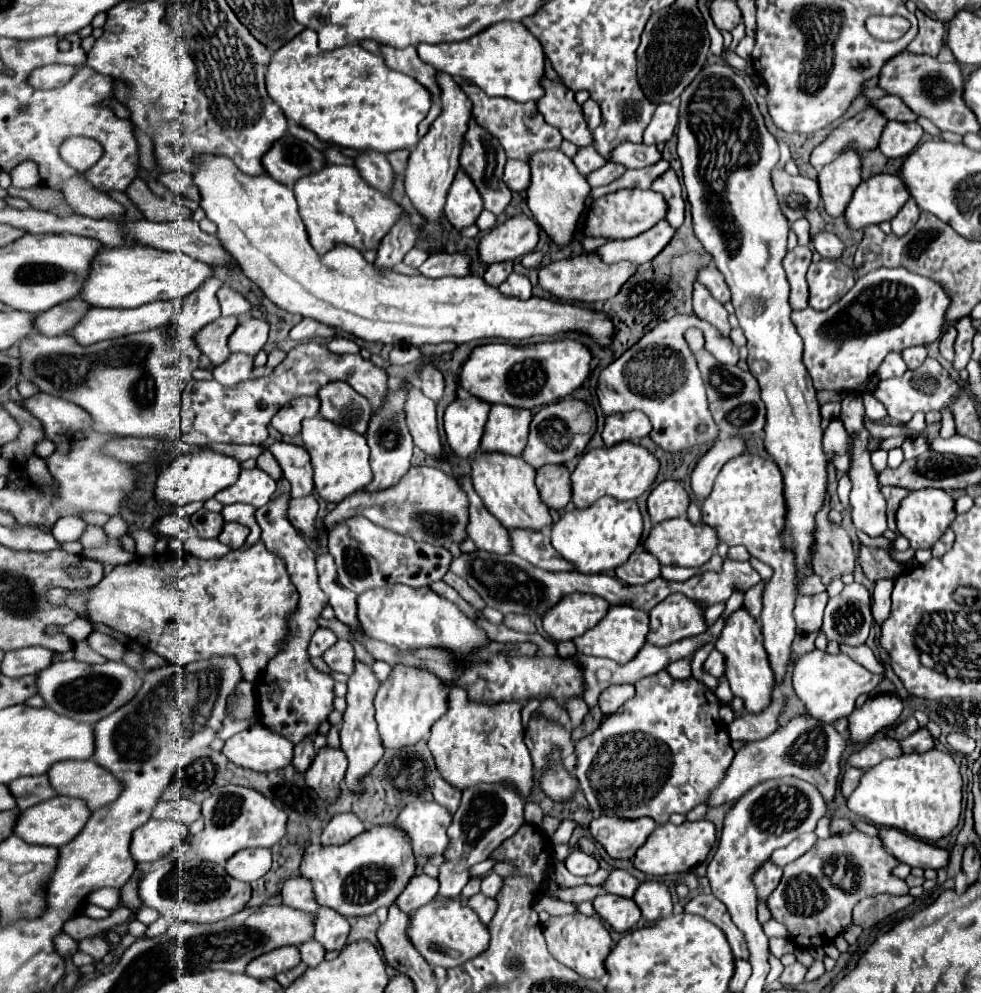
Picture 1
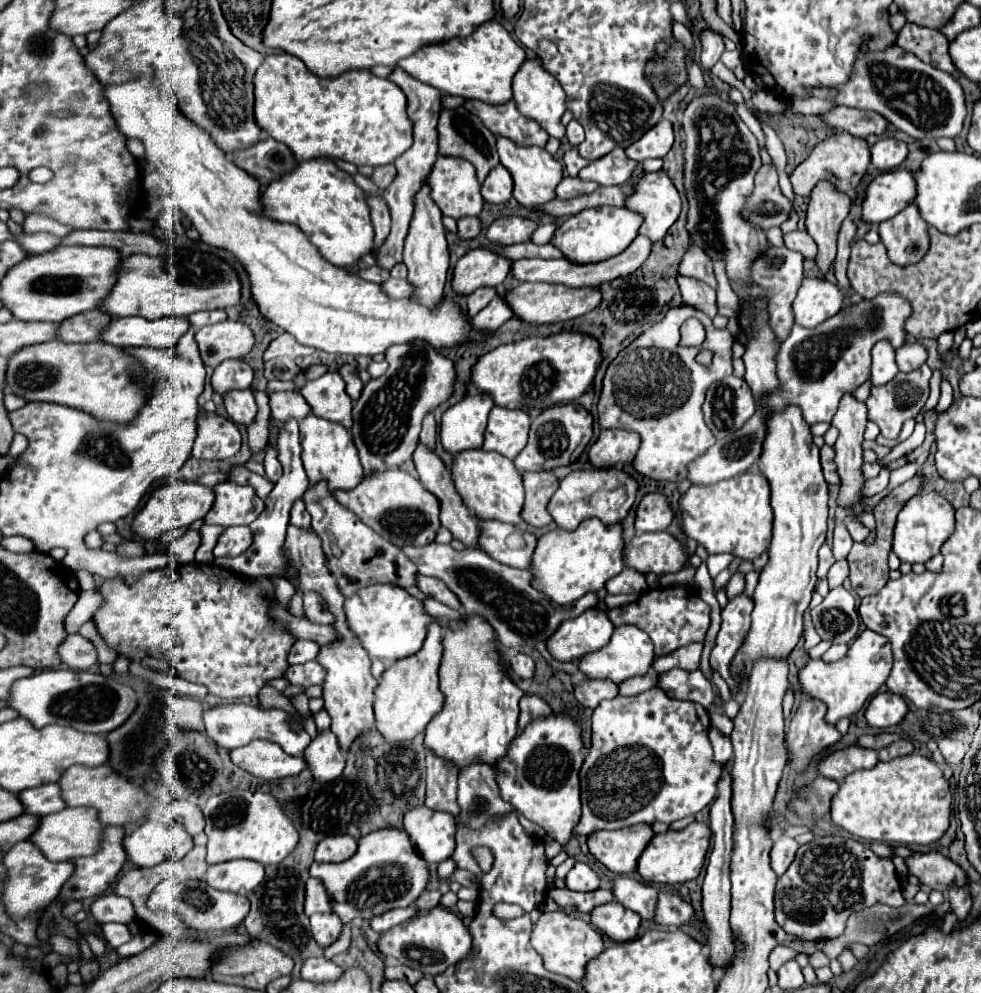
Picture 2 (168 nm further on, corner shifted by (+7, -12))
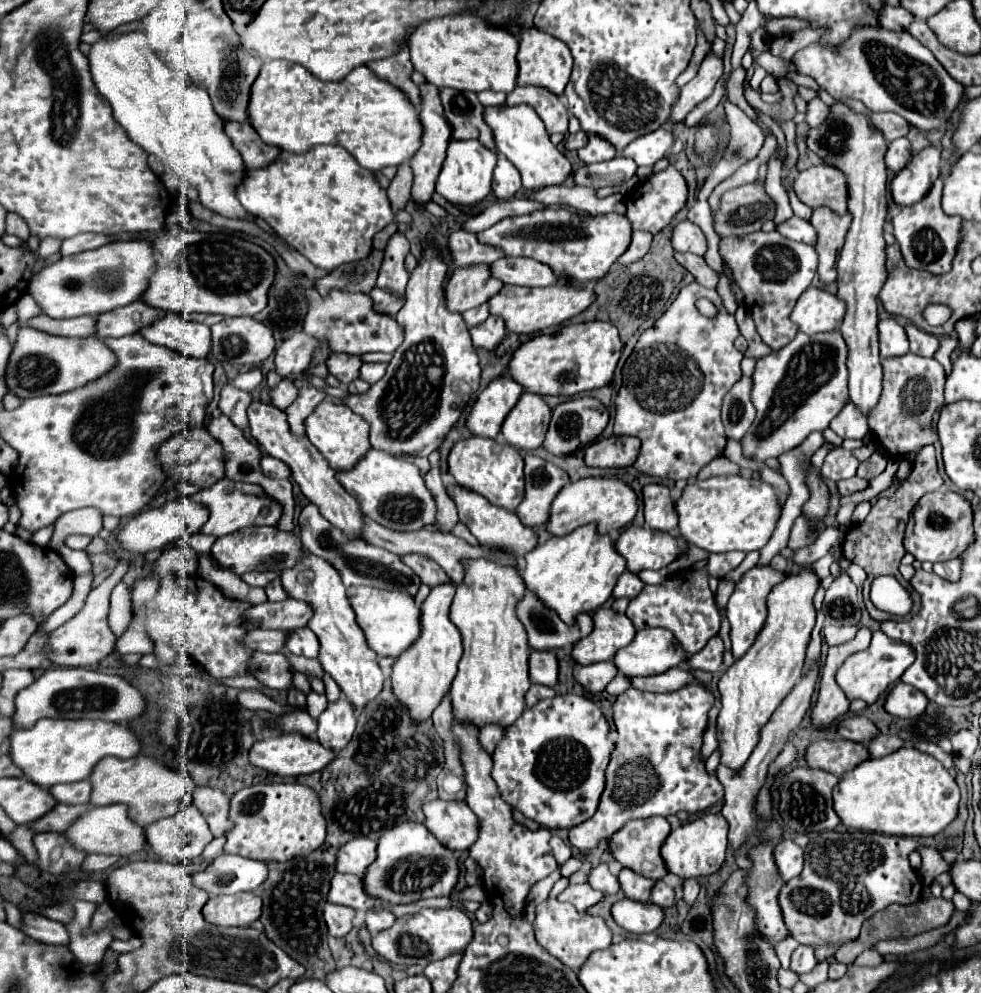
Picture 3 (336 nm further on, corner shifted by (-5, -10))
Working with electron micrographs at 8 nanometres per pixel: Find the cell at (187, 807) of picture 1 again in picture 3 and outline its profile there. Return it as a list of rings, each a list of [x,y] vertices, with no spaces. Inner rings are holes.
[[[196,786],[194,790],[194,804],[202,810],[202,814],[208,820],[208,826],[212,830],[212,834],[224,836],[234,824],[228,818],[228,810],[230,810],[230,796],[226,796],[220,788],[212,788],[212,786]]]

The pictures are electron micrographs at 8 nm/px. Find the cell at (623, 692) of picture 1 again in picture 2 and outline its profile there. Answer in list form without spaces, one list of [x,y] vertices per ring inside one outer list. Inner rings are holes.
[[[584,678],[582,682],[574,684],[574,696],[584,708],[596,708],[602,700],[612,700],[618,696],[618,684],[610,680],[590,680]]]

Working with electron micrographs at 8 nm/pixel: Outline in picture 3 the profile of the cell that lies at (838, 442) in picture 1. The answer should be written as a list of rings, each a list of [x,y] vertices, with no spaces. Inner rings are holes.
[[[848,400],[846,406],[840,410],[840,414],[830,422],[830,428],[840,438],[852,438],[852,440],[862,440],[868,432],[866,416],[862,416],[860,408],[854,406],[852,400]]]

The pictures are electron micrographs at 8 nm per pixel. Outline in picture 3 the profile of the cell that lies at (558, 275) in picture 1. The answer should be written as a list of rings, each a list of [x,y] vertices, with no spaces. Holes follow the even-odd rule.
[[[572,284],[566,286],[548,286],[548,288],[518,288],[504,286],[498,294],[488,300],[490,314],[500,316],[506,322],[506,330],[514,334],[532,334],[556,324],[562,324],[580,312],[584,312],[594,302],[594,292],[590,288],[576,288]]]

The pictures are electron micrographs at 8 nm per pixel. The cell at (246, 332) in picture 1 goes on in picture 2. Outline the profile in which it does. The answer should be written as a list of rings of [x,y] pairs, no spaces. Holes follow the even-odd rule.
[[[232,358],[222,362],[212,376],[212,388],[218,394],[226,394],[234,388],[248,388],[252,384],[254,370],[240,358]]]

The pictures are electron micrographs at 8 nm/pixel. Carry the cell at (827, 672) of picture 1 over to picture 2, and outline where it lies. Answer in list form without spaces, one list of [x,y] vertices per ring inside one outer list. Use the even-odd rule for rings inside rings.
[[[866,628],[856,638],[856,644],[850,646],[846,658],[830,664],[822,660],[808,660],[806,666],[800,668],[798,672],[798,682],[800,682],[800,690],[808,698],[814,698],[826,704],[828,710],[824,720],[828,724],[836,724],[838,720],[850,718],[852,714],[856,714],[886,682],[890,670],[892,670],[892,648],[888,638]]]

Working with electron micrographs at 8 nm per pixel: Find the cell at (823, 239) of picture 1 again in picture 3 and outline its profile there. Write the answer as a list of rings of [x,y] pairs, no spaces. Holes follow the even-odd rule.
[[[792,216],[786,222],[778,224],[776,230],[784,238],[790,238],[790,240],[798,240],[798,242],[806,242],[806,244],[814,244],[816,242],[816,232],[810,226],[810,222],[808,220],[802,220],[798,216]]]

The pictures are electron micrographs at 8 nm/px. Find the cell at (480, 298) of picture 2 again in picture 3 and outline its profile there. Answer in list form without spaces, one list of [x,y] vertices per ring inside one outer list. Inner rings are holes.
[[[486,304],[462,314],[462,318],[464,318],[464,322],[466,322],[468,326],[478,326],[478,324],[482,324],[488,316],[490,316],[490,314],[488,314],[488,310],[486,310]]]

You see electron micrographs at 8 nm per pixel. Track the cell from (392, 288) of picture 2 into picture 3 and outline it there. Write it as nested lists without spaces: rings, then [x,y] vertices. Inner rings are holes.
[[[376,288],[370,292],[370,298],[376,306],[374,308],[376,312],[392,316],[392,318],[394,318],[394,314],[398,314],[398,310],[402,308],[402,302],[404,302],[404,298],[396,298],[396,294],[386,294],[386,292],[380,292]]]

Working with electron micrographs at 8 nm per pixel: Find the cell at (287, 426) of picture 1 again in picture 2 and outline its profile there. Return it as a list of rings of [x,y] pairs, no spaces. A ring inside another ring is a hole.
[[[276,392],[270,394],[270,408],[272,408],[272,416],[276,420],[280,420],[282,424],[288,420],[304,420],[312,408],[306,404],[306,400],[302,398],[300,392]]]

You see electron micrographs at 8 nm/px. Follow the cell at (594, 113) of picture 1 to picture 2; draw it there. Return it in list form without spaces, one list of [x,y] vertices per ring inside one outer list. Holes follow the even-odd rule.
[[[572,120],[568,126],[566,126],[566,138],[572,146],[578,146],[582,140],[584,140],[584,128],[580,126],[578,120]]]

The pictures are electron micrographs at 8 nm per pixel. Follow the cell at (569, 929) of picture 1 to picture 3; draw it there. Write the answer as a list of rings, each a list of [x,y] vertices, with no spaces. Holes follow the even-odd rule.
[[[550,898],[536,906],[536,918],[534,918],[532,926],[536,932],[538,944],[546,952],[556,956],[560,962],[570,966],[572,970],[580,970],[580,966],[586,962],[586,958],[594,950],[602,950],[612,944],[612,932],[600,916],[580,914],[580,912],[576,912],[574,906],[562,904],[558,900],[550,900]]]

